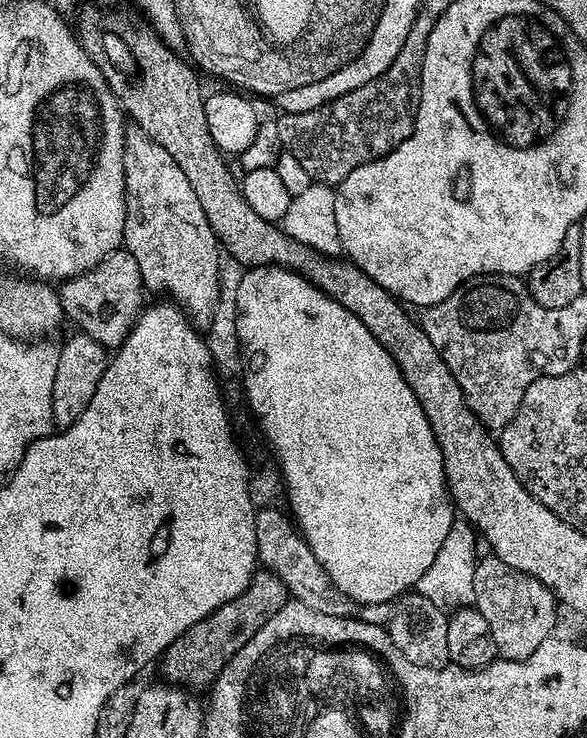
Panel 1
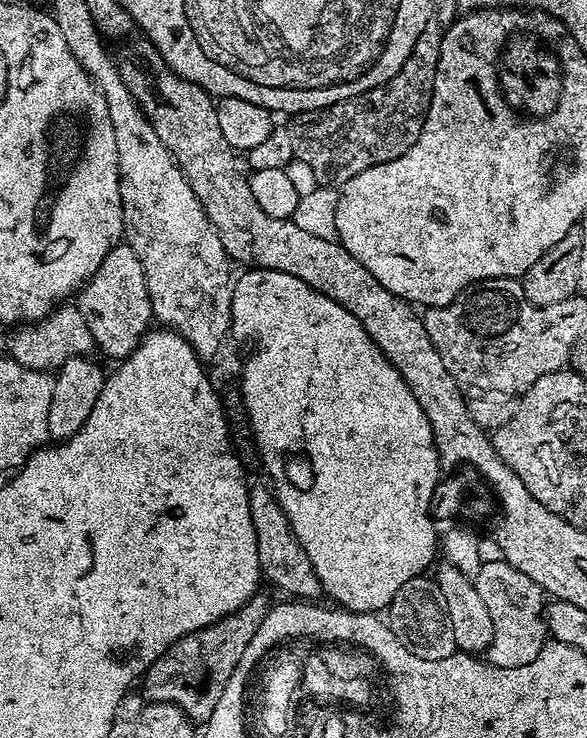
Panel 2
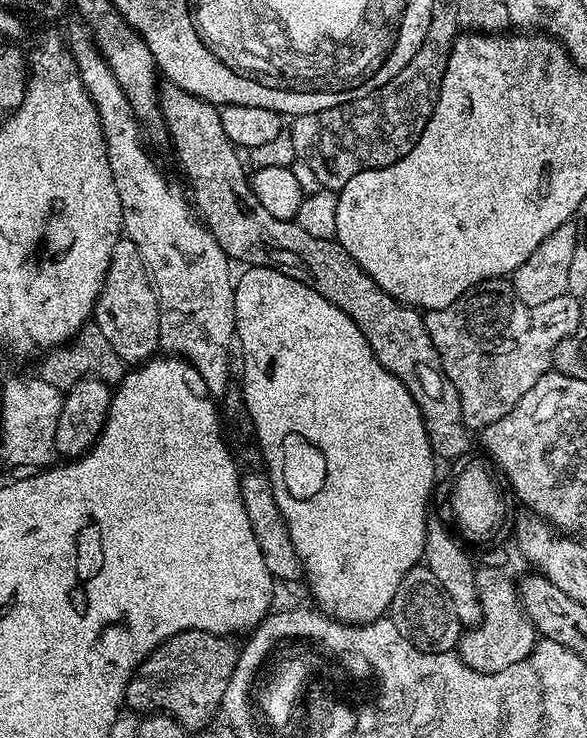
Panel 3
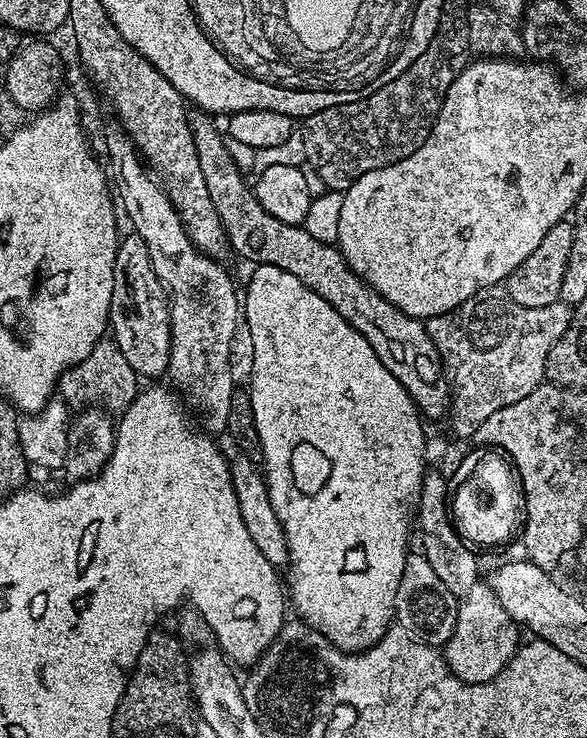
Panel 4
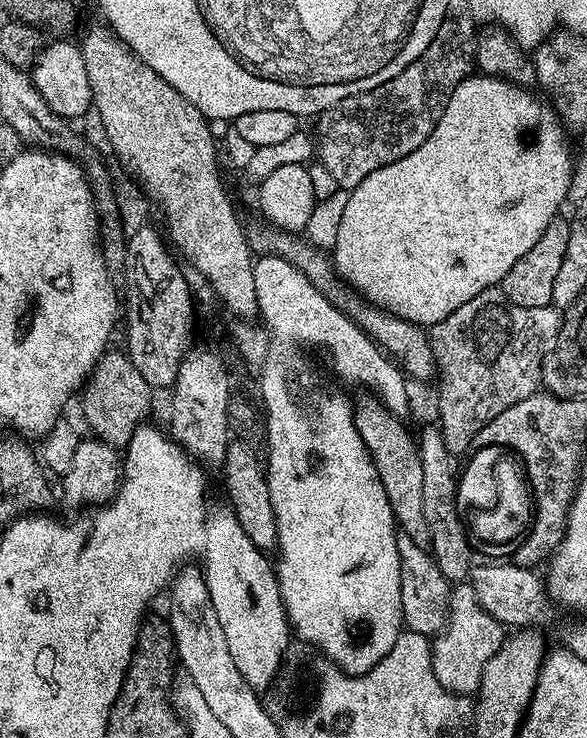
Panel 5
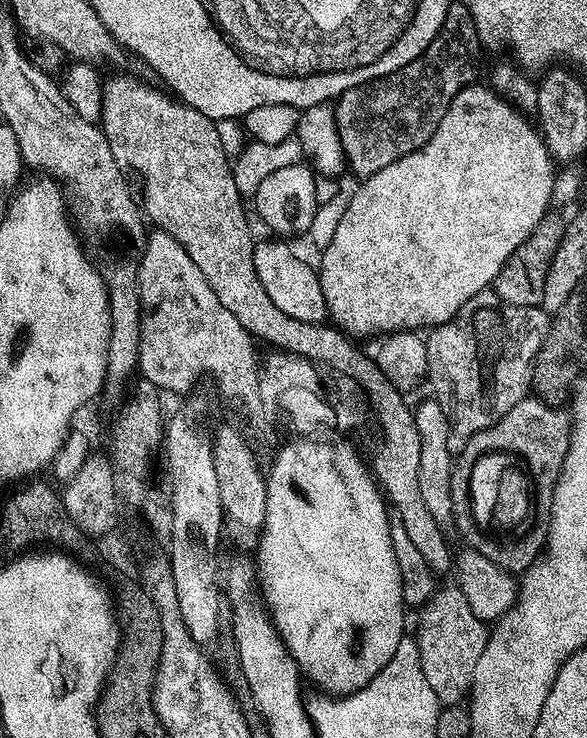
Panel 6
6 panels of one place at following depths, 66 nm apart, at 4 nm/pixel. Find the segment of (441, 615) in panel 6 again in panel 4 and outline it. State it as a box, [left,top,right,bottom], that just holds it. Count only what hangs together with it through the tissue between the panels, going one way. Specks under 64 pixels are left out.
[442,582,522,684]

